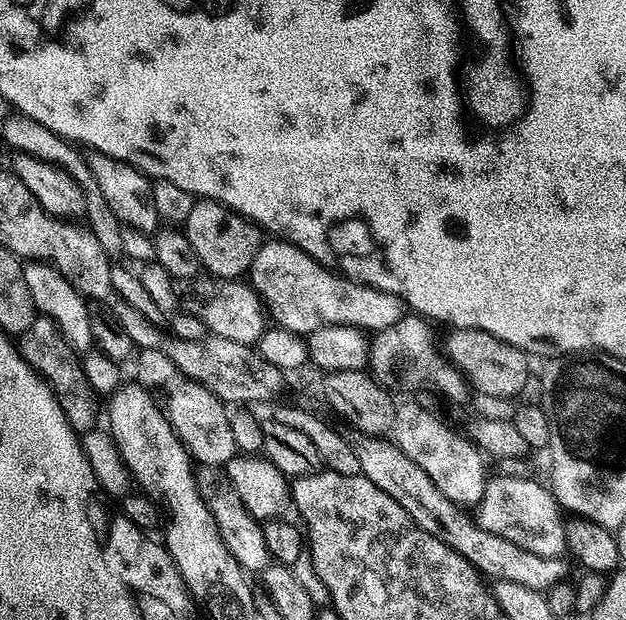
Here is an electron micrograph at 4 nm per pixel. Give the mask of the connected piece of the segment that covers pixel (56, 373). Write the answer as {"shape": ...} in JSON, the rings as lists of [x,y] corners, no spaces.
{"shape":[[[37,316],[34,324],[25,334],[19,335],[18,349],[20,355],[29,362],[36,373],[48,383],[54,392],[70,428],[78,436],[97,429],[96,417],[101,417],[102,410],[96,407],[98,395],[94,388],[90,388],[90,380],[86,380],[86,372],[80,363],[81,355],[73,350],[72,346],[62,336],[60,329],[54,324],[54,320],[43,316]]]}

